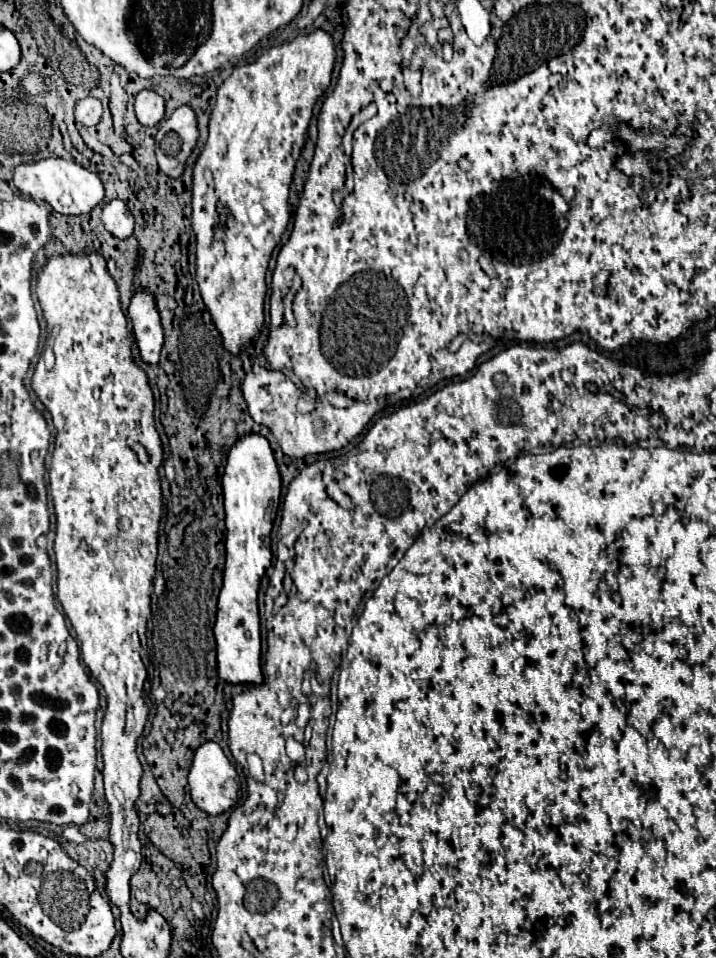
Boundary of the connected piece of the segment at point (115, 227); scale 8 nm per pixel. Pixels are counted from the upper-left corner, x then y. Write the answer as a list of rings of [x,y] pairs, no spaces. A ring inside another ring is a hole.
[[[112,200],[102,206],[102,222],[104,222],[106,230],[118,240],[132,236],[134,216],[130,214],[128,206],[122,200]]]

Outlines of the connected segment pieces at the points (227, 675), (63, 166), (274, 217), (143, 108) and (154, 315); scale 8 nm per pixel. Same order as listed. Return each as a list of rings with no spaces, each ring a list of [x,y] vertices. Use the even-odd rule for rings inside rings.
[[[250,432],[236,440],[236,444],[228,452],[224,476],[222,476],[225,511],[225,567],[224,586],[218,596],[218,612],[214,624],[216,636],[216,652],[218,652],[218,676],[230,684],[262,684],[262,666],[260,666],[260,616],[258,616],[258,586],[260,580],[270,566],[272,550],[270,550],[270,532],[278,512],[280,502],[280,474],[272,454],[268,440],[262,434]]]
[[[48,158],[32,164],[20,164],[14,170],[14,184],[22,194],[30,196],[36,202],[48,202],[56,212],[66,216],[90,214],[98,204],[104,202],[104,186],[98,174],[64,158]]]
[[[314,30],[308,36],[296,36],[292,42],[284,42],[280,46],[272,46],[268,52],[264,52],[252,64],[244,64],[240,68],[234,68],[230,78],[218,88],[216,106],[214,106],[212,116],[210,116],[210,136],[208,136],[208,142],[206,142],[202,154],[196,160],[196,166],[194,166],[194,184],[192,184],[192,210],[194,210],[194,214],[192,214],[191,226],[196,232],[196,282],[200,284],[202,300],[208,306],[216,328],[218,328],[218,332],[224,338],[224,346],[232,354],[240,354],[244,350],[244,346],[250,344],[260,334],[260,328],[262,328],[262,322],[264,322],[264,296],[266,296],[264,276],[266,276],[266,270],[268,270],[268,260],[272,256],[272,250],[280,242],[282,232],[288,226],[288,218],[290,218],[288,188],[290,188],[290,182],[292,182],[294,164],[296,164],[296,160],[298,160],[298,156],[302,152],[304,142],[306,142],[306,132],[308,132],[308,122],[312,118],[312,108],[314,108],[316,100],[322,96],[322,92],[326,90],[326,86],[330,84],[334,68],[334,56],[336,56],[336,52],[334,52],[334,42],[332,42],[330,34],[326,34],[324,30]],[[252,204],[260,204],[266,210],[266,218],[264,218],[264,222],[260,226],[254,226],[248,220],[248,208]]]
[[[142,90],[136,96],[136,118],[142,126],[156,126],[164,118],[164,98],[152,90]]]
[[[136,292],[130,302],[128,316],[132,320],[132,334],[140,350],[142,362],[158,364],[164,334],[162,334],[160,314],[154,306],[152,296],[148,292]]]

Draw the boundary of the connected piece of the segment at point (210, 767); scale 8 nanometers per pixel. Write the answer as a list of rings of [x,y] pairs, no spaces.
[[[204,742],[194,754],[188,774],[190,794],[196,806],[208,814],[222,814],[230,810],[236,800],[224,794],[228,778],[236,778],[236,768],[216,742]]]

